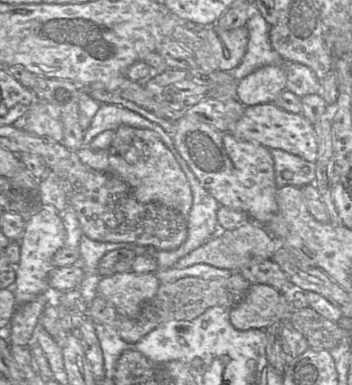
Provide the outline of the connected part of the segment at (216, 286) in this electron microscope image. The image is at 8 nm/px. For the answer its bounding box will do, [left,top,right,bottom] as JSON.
[88,271,251,343]

